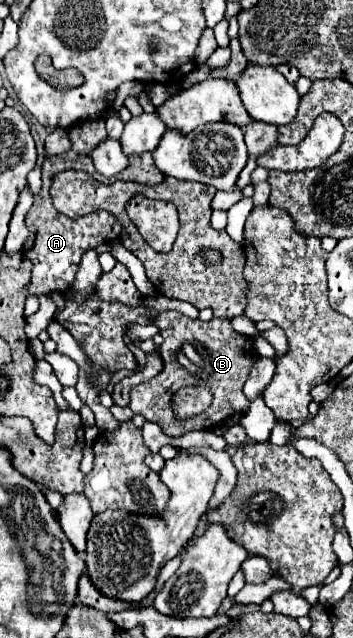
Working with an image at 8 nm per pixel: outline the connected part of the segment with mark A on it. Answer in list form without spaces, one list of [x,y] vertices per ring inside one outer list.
[[[73,150],[65,152],[65,154],[57,154],[57,156],[45,156],[45,162],[43,162],[43,186],[41,186],[33,206],[25,214],[25,226],[29,230],[29,236],[27,236],[25,244],[23,244],[23,252],[33,262],[33,274],[31,274],[31,284],[29,284],[27,296],[41,296],[41,294],[49,294],[49,292],[55,292],[55,290],[67,290],[75,280],[75,274],[79,270],[79,260],[81,260],[83,252],[87,248],[97,248],[103,242],[115,242],[119,238],[119,234],[121,234],[121,222],[113,214],[107,214],[105,210],[97,210],[97,212],[91,212],[87,216],[81,216],[81,218],[73,220],[73,218],[67,218],[67,216],[59,214],[53,208],[49,188],[51,188],[53,176],[59,174],[59,172],[65,172],[65,170],[90,172],[92,178],[104,184],[113,184],[118,180],[141,182],[141,184],[159,184],[165,178],[155,168],[153,156],[149,152],[143,154],[143,156],[131,156],[131,166],[125,168],[121,174],[111,178],[106,178],[97,173],[89,156],[79,156]]]

